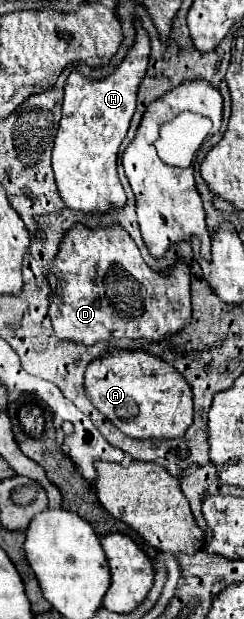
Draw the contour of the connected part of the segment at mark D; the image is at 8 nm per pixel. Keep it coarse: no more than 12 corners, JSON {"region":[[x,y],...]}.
{"region":[[121,227],[69,229],[49,265],[59,339],[159,343],[189,267],[151,271]]}

